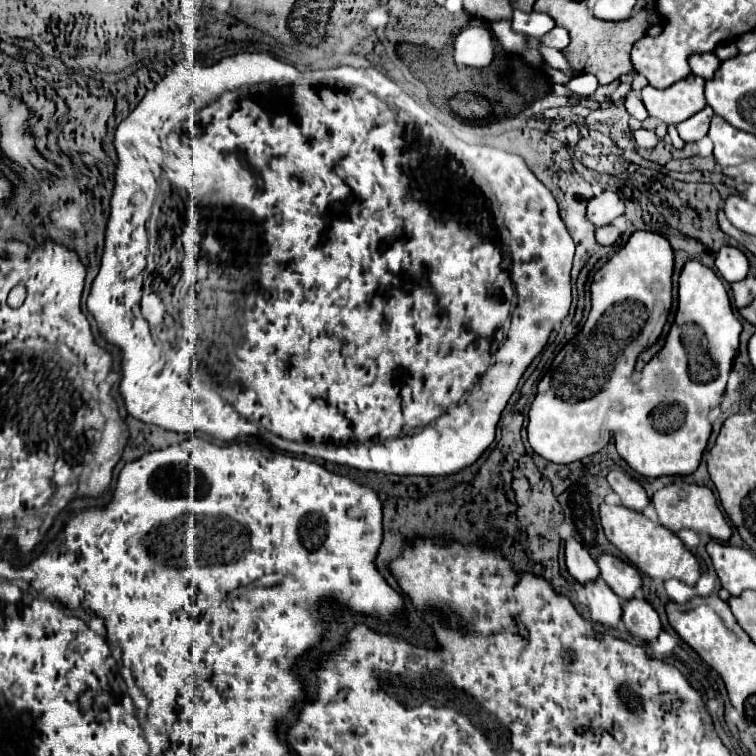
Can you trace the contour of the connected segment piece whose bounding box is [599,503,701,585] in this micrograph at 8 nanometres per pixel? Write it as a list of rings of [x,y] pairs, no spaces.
[[[601,505],[601,527],[605,537],[645,575],[649,575],[651,579],[679,579],[687,585],[695,585],[699,579],[699,561],[695,559],[695,555],[683,545],[683,541],[669,531],[667,527],[649,521],[643,513],[631,511],[623,505]]]

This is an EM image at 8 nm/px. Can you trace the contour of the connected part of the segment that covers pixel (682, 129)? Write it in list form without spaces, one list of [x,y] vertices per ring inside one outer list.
[[[707,105],[707,107],[701,109],[699,113],[691,115],[691,117],[685,119],[685,121],[681,121],[681,123],[677,125],[677,131],[679,131],[681,139],[689,143],[689,141],[699,141],[701,137],[705,137],[707,131],[709,131],[709,123],[711,123],[713,115],[715,115],[713,109]]]

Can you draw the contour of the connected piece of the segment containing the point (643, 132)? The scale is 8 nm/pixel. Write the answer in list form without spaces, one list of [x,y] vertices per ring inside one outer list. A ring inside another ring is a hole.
[[[639,129],[639,131],[633,131],[633,137],[637,141],[637,145],[645,147],[645,149],[653,149],[657,145],[657,135],[655,131],[649,131],[649,129]]]

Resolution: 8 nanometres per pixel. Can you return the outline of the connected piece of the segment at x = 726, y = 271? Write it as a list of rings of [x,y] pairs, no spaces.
[[[725,245],[719,249],[717,259],[715,259],[715,267],[727,283],[741,281],[749,273],[747,257],[743,255],[743,251],[739,251],[737,247],[731,247],[731,245]]]

